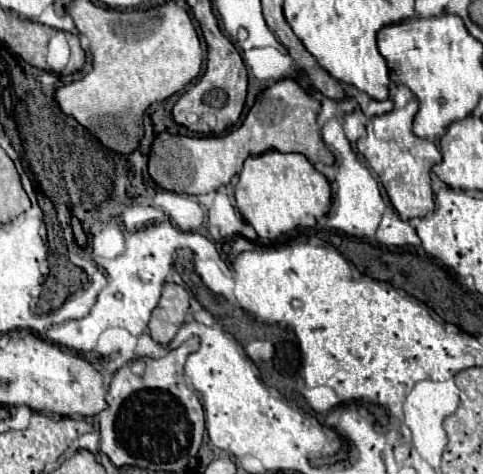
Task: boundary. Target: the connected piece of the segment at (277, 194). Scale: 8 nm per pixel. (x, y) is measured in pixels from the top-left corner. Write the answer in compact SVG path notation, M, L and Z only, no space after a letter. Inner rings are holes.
M271 150L259 158L249 158L245 162L245 168L235 186L235 200L241 216L255 228L259 238L273 240L289 230L315 226L317 218L323 216L331 206L331 188L327 178L321 172L317 172L303 154L283 154L283 152Z

